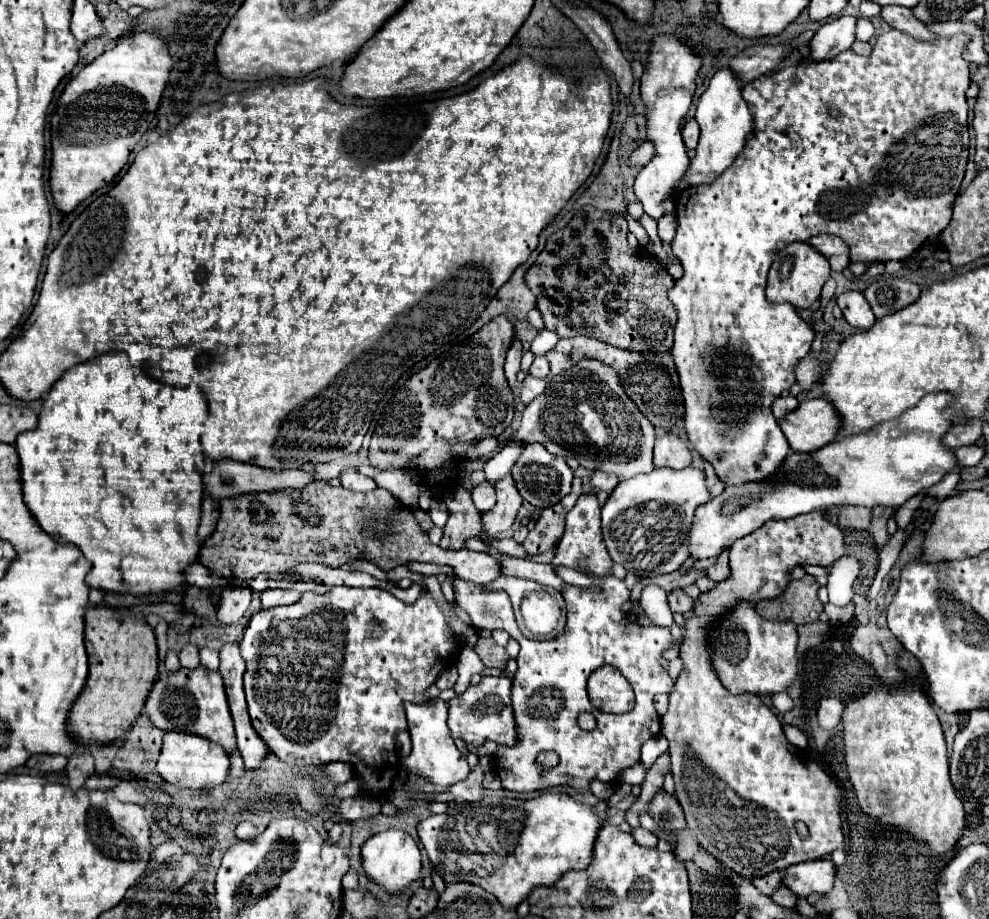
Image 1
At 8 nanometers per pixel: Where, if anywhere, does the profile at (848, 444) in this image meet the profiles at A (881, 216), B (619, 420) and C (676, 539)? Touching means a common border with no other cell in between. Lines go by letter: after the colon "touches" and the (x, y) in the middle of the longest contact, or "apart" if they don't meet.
A: touches (763, 478)
B: apart
C: touches (692, 524)

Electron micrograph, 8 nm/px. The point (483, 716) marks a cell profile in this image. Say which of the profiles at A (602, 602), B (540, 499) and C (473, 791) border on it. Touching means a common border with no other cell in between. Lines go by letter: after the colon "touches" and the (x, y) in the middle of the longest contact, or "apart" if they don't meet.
A: touches (514, 717)
B: apart
C: apart

